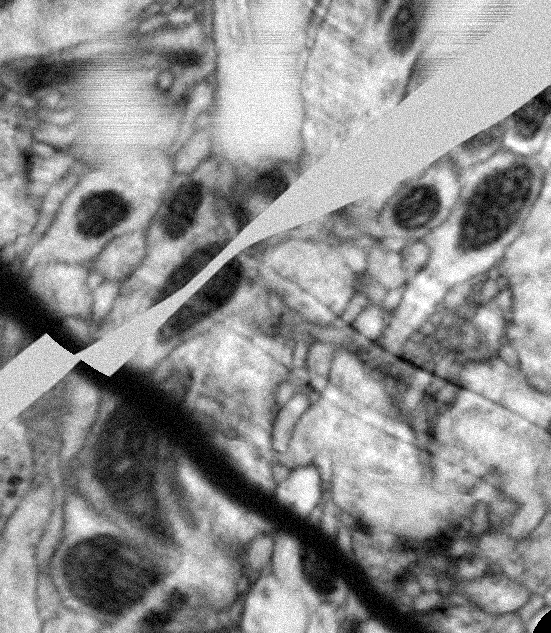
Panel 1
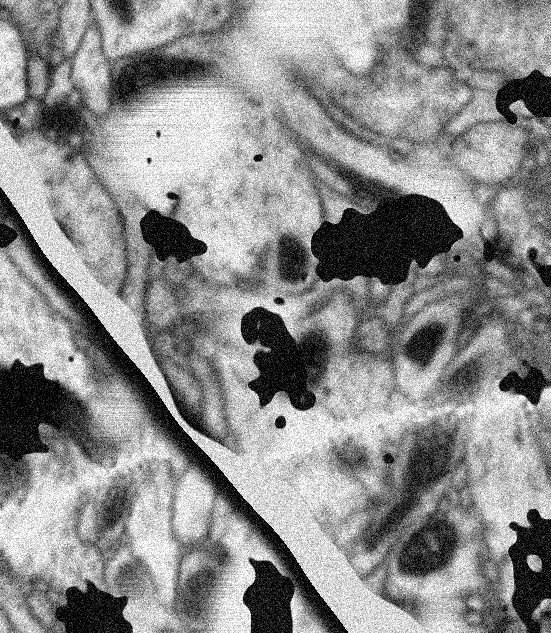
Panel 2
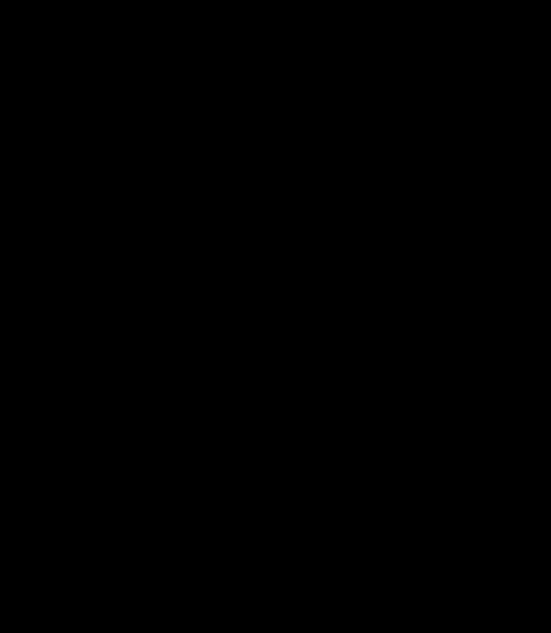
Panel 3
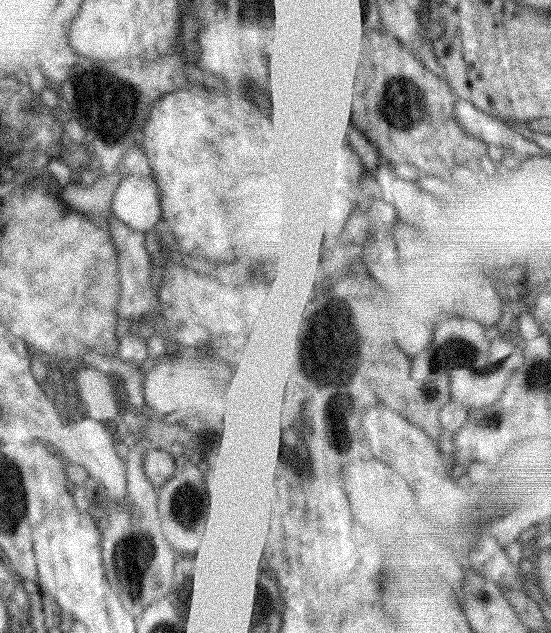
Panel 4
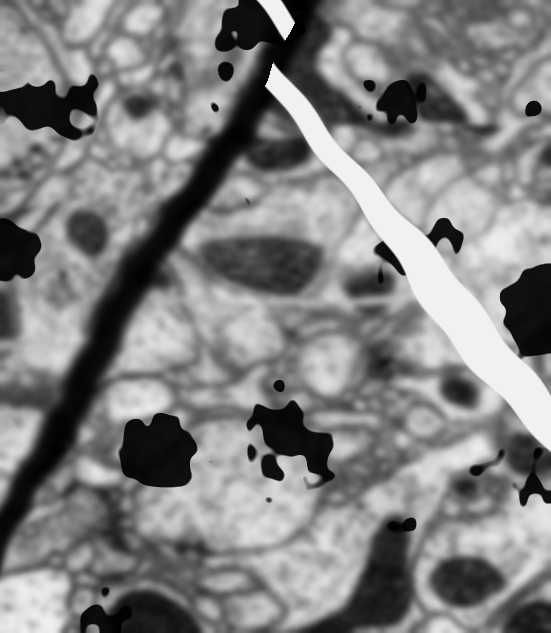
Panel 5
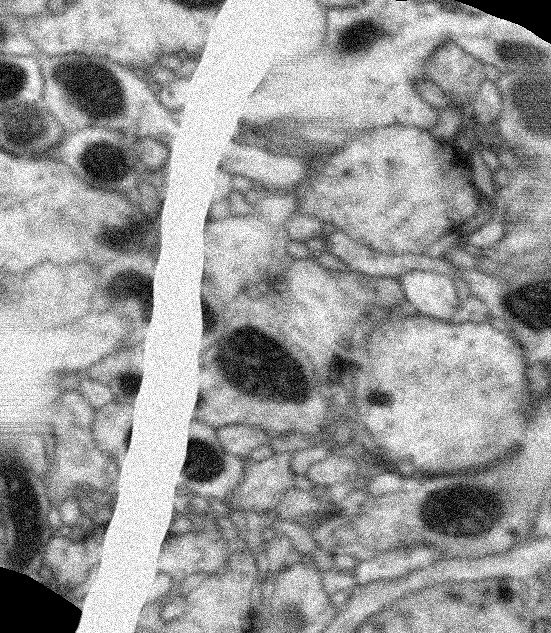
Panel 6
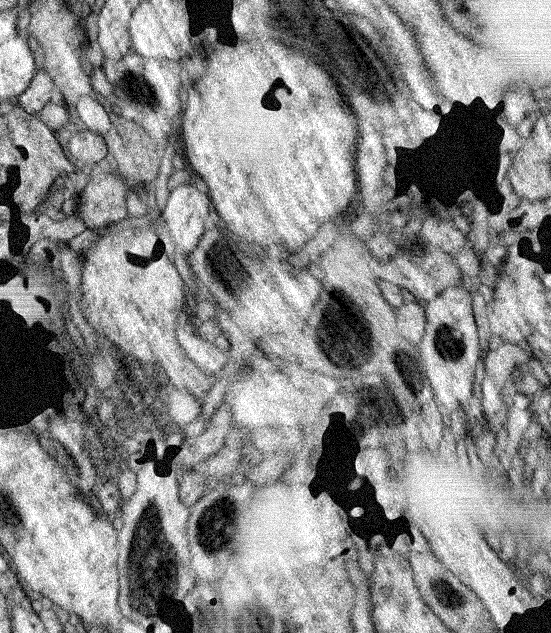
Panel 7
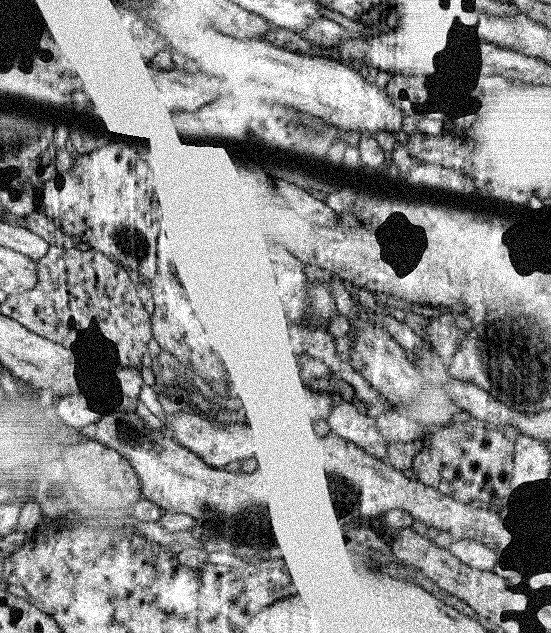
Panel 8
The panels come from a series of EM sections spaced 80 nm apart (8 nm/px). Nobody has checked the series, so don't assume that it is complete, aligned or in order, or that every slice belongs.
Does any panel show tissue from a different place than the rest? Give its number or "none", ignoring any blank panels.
8

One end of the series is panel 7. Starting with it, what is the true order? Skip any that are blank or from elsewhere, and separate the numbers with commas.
7, 1, 6, 4, 5, 2

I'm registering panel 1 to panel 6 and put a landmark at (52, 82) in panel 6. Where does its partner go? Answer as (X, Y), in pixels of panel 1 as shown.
(515, 168)

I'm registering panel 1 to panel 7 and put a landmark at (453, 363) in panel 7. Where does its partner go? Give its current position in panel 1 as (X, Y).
(113, 192)

